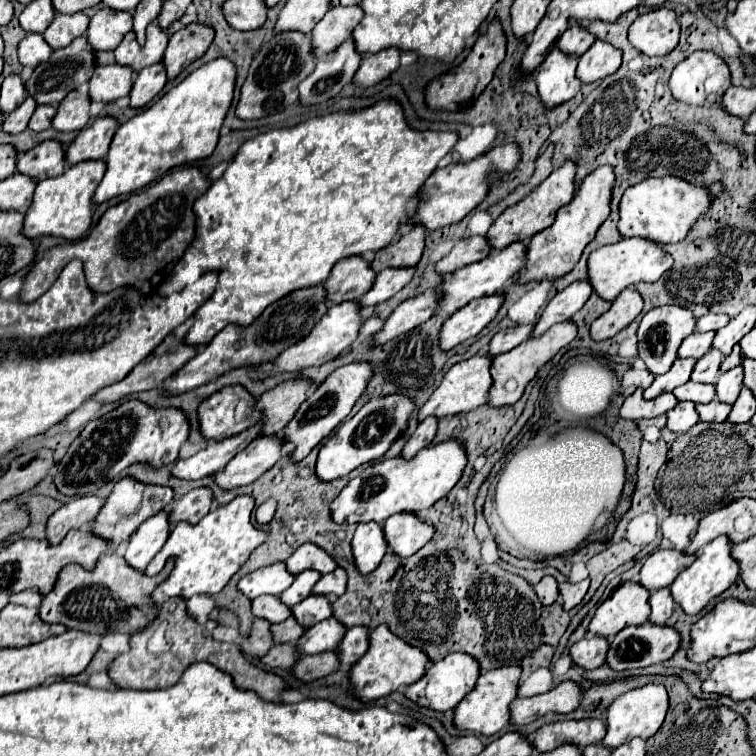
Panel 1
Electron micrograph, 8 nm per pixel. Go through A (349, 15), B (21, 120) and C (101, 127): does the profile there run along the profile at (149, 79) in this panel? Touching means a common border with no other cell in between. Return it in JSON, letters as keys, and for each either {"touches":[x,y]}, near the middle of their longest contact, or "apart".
{"A":"apart","B":"apart","C":"apart"}

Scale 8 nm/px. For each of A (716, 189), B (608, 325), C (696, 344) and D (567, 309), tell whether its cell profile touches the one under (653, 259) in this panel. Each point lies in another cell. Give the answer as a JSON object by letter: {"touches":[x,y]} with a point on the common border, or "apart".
{"A":{"touches":[644,237]},"B":{"touches":[622,291]},"C":"apart","D":{"touches":[591,284]}}

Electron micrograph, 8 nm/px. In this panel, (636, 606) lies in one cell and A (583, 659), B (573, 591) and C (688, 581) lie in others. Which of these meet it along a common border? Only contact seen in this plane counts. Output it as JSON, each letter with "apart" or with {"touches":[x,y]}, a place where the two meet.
{"A":{"touches":[599,635]},"B":"apart","C":"apart"}

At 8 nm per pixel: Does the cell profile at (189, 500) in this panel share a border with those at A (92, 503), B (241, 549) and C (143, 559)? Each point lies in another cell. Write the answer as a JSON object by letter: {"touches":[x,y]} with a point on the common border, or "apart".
{"A":"apart","B":{"touches":[197,522]},"C":{"touches":[169,520]}}

